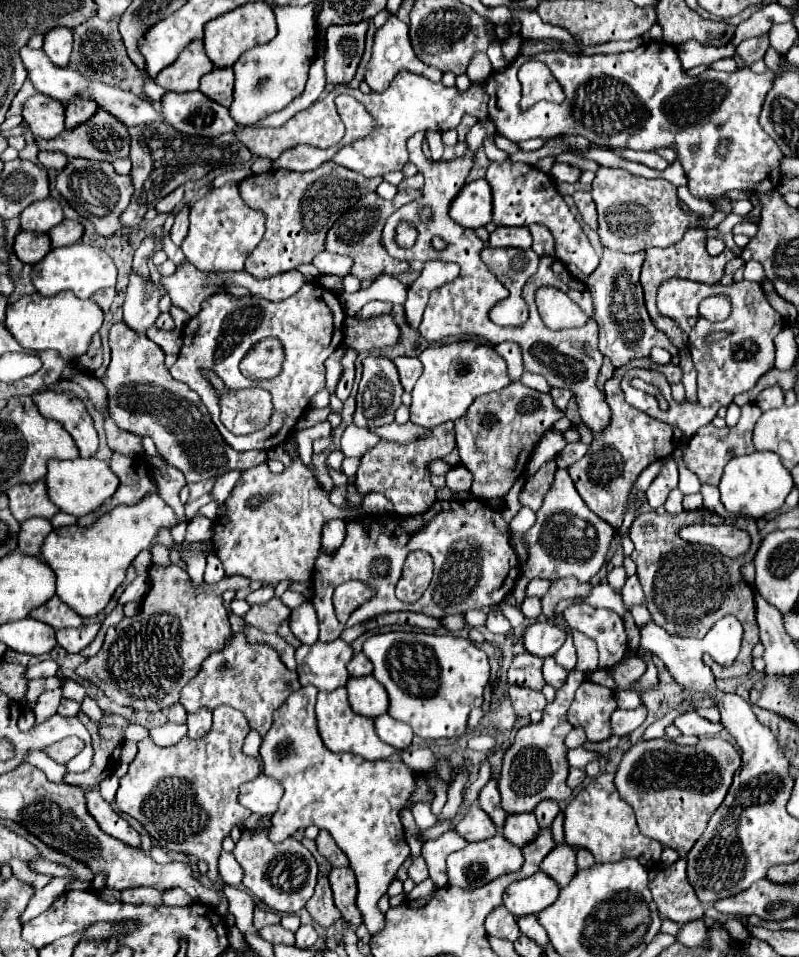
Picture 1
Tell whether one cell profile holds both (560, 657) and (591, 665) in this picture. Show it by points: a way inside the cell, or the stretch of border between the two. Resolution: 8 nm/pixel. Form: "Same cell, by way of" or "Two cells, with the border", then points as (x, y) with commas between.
Two cells, with the border (570, 632), (572, 635), (573, 645), (575, 646), (578, 657), (575, 669)

